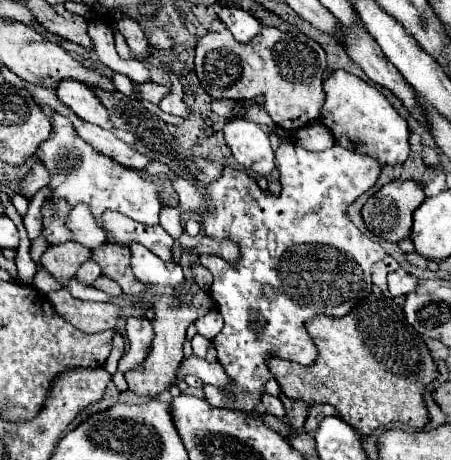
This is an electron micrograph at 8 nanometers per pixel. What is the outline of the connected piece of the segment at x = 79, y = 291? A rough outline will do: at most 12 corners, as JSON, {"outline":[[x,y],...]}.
{"outline":[[68,280],[68,290],[74,298],[108,302],[112,296],[94,286]]}

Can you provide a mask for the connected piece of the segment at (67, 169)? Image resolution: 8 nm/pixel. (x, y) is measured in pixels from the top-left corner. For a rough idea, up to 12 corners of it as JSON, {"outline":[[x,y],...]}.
{"outline":[[54,112],[38,156],[48,244],[72,240],[68,212],[88,204],[158,224],[158,184],[100,156]]}

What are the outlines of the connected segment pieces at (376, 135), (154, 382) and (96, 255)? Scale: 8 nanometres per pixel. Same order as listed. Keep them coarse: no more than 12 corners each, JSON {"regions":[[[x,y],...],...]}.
{"regions":[[[344,70],[324,80],[320,122],[336,144],[406,162],[408,124]],[[180,296],[144,308],[156,318],[146,362],[124,378],[138,396],[158,396],[178,376],[186,328],[198,318]],[[104,244],[92,258],[124,294],[138,298],[152,286],[136,280],[130,248]]]}

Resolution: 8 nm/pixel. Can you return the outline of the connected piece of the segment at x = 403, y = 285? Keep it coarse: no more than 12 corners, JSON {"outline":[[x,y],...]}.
{"outline":[[404,268],[387,276],[392,298],[406,296],[418,288],[418,278]]}

